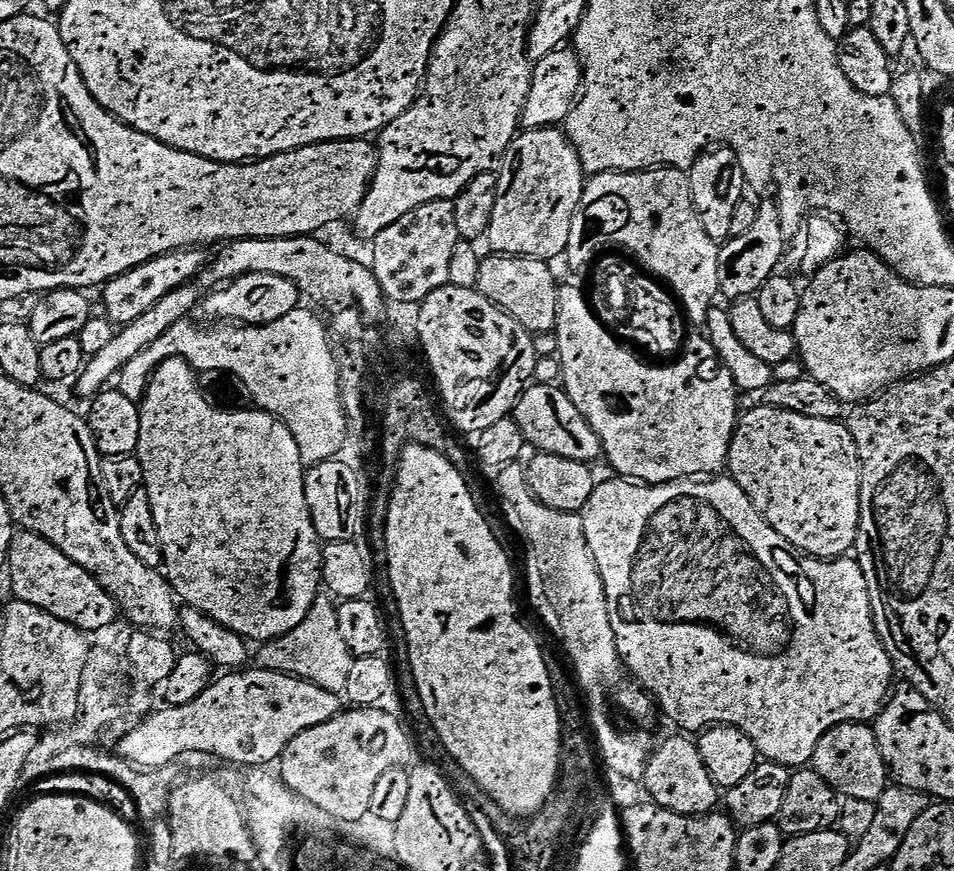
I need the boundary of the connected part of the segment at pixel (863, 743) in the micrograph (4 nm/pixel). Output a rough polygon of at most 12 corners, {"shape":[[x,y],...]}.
{"shape":[[835,724],[810,764],[844,798],[890,784],[876,733]]}

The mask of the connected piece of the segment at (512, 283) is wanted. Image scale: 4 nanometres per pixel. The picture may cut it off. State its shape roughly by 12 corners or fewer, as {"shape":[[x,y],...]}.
{"shape":[[485,255],[479,287],[523,327],[555,329],[558,280],[540,258]]}

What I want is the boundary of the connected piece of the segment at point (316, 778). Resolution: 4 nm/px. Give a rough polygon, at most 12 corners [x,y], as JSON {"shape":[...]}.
{"shape":[[356,706],[298,734],[285,786],[363,821],[386,770],[412,756],[407,730]]}

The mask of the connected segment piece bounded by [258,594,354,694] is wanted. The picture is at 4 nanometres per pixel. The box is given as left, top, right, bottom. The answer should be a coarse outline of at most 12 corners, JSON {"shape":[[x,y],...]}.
{"shape":[[337,601],[261,647],[259,667],[343,694],[354,657]]}

